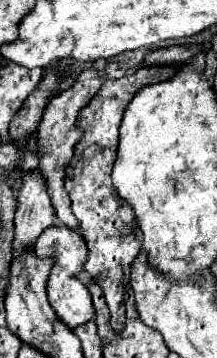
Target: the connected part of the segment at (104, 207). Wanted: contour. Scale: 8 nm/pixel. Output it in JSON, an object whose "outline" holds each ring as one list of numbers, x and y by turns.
{"outline":[[139,67,131,75,105,81,99,93,79,113,83,139,75,145,73,153,81,153,81,159,77,163,69,163,65,169,65,189,71,199,71,209,79,221,79,235,83,235,89,249,83,269,103,289,111,311,111,327,117,335,125,327,125,293,129,289,129,267,141,249,141,231,137,227,133,207,115,193,111,183,111,167,117,155,117,131,123,111,133,95,143,85,165,81,173,73,175,67]]}

